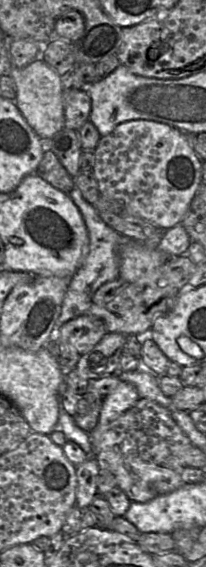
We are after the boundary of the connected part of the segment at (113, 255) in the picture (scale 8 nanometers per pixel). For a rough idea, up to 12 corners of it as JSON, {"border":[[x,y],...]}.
{"border":[[77,187],[89,251],[70,279],[48,342],[86,313],[96,290],[119,277],[120,248],[131,238],[109,227]]}

